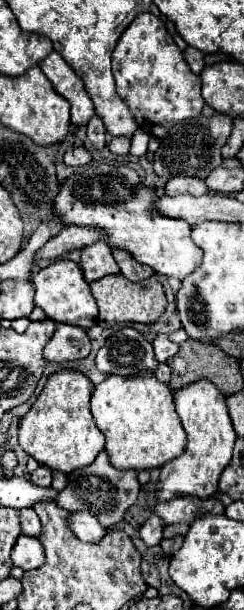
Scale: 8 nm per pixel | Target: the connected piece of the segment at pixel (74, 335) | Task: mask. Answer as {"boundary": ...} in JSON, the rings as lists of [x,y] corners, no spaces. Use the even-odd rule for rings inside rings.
{"boundary":[[[57,324],[55,334],[43,350],[45,362],[67,362],[85,358],[91,352],[91,340],[83,328],[71,324]]]}

